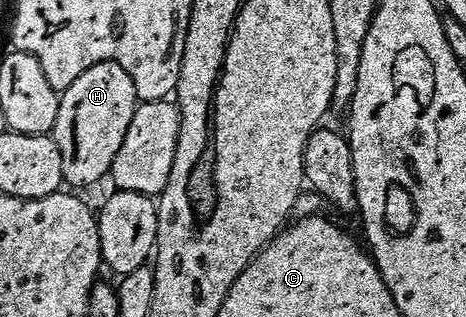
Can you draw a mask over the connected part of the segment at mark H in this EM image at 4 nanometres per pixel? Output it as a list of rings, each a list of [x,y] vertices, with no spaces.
[[[100,63],[87,69],[87,73],[83,73],[83,77],[75,81],[75,85],[65,90],[61,95],[59,117],[55,121],[51,138],[59,145],[59,153],[63,157],[63,177],[68,186],[73,186],[70,188],[93,187],[96,183],[101,183],[104,179],[106,182],[110,178],[115,157],[119,157],[119,149],[123,149],[123,141],[127,141],[127,129],[131,129],[131,121],[138,106],[135,81],[129,76],[127,69],[117,63]]]

